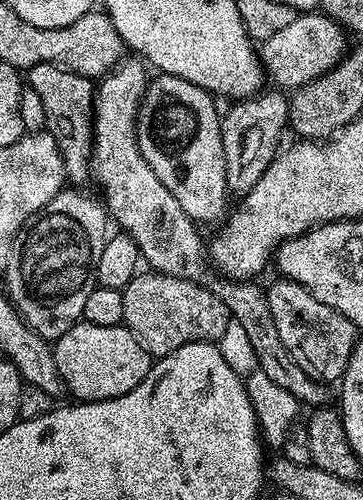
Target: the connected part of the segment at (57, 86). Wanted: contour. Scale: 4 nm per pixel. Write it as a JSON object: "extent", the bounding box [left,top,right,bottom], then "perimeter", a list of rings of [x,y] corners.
{"extent":[28,63,95,185],"perimeter":[[[41,63],[29,68],[28,87],[37,93],[40,102],[44,104],[46,130],[53,135],[60,149],[60,157],[66,166],[67,180],[71,184],[82,185],[82,182],[89,180],[92,175],[90,154],[94,152],[95,84],[83,75],[57,67],[55,63]]]}

